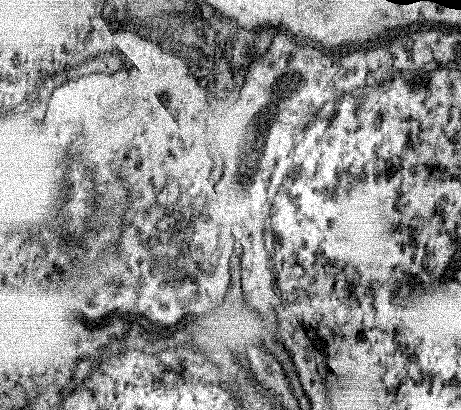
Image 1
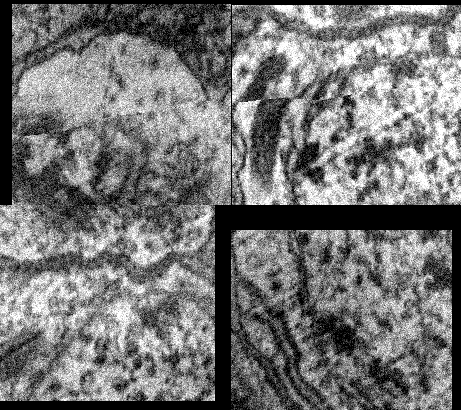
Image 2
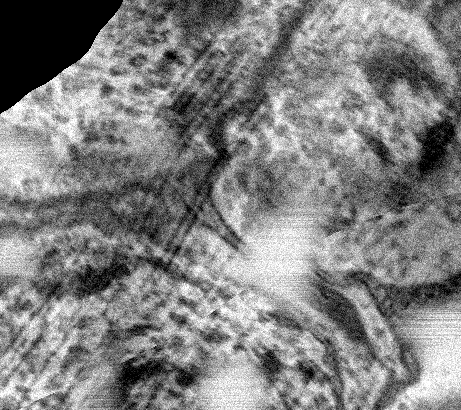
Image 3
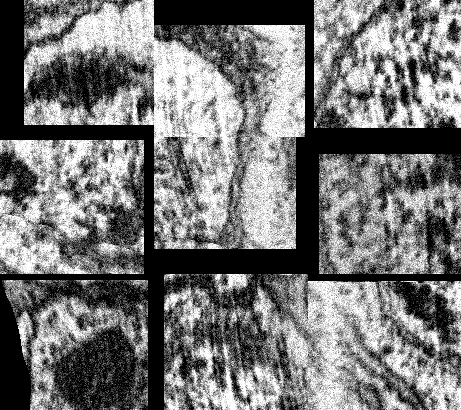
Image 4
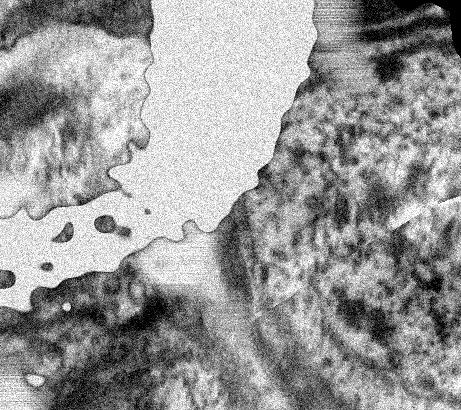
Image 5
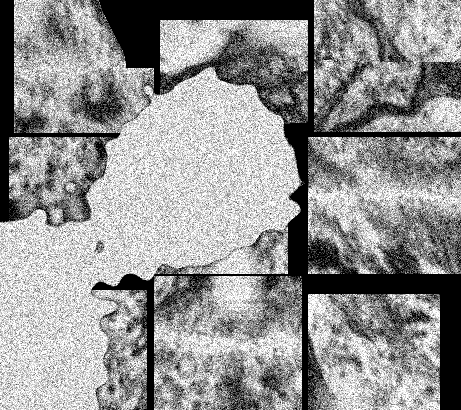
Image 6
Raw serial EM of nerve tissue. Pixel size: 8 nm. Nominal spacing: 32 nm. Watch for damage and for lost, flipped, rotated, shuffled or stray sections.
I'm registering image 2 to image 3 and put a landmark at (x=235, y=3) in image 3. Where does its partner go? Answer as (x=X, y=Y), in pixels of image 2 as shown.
(x=25, y=333)

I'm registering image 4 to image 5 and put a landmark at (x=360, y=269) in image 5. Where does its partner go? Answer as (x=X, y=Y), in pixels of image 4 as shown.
(x=387, y=254)

